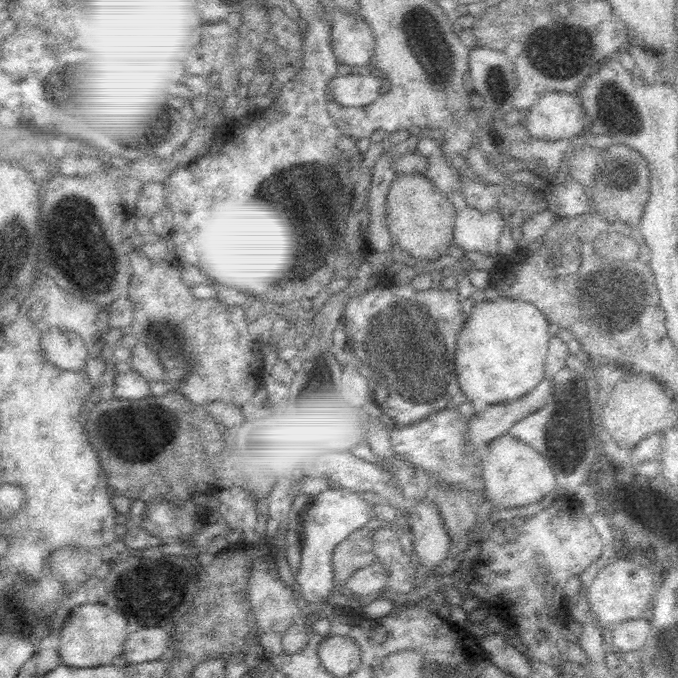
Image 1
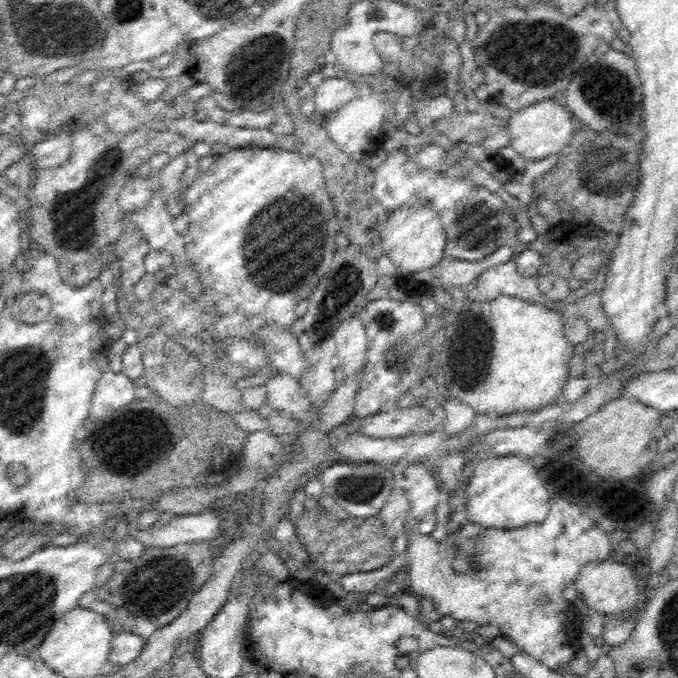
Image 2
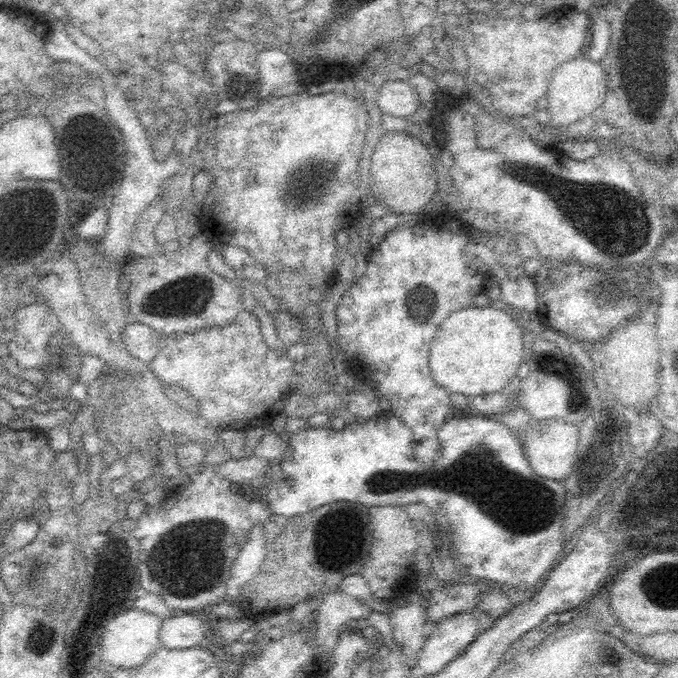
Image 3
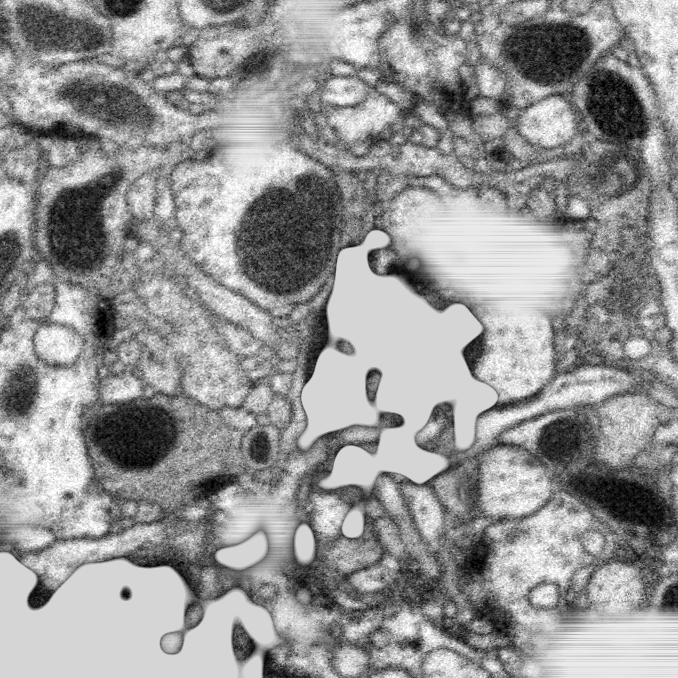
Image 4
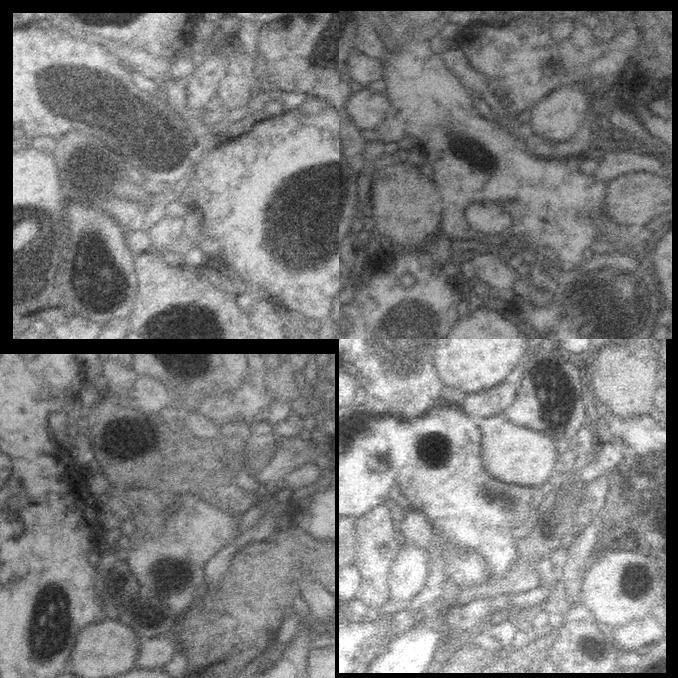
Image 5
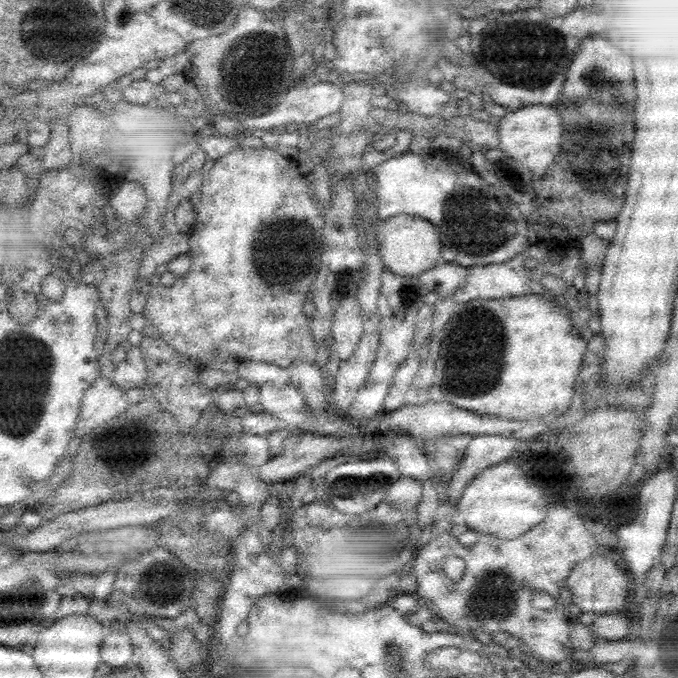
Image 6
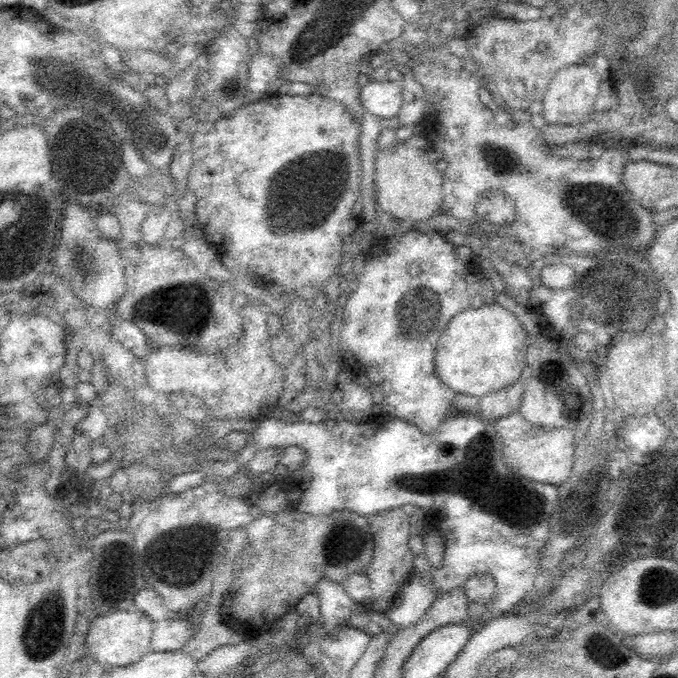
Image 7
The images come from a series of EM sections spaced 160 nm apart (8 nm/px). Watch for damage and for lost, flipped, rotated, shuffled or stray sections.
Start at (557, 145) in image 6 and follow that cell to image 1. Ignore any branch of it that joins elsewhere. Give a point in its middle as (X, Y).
(557, 116)

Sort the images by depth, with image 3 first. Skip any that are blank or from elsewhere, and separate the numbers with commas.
3, 7, 5, 1, 4, 2, 6

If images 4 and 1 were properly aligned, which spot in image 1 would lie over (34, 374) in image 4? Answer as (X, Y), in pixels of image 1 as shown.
(34, 374)

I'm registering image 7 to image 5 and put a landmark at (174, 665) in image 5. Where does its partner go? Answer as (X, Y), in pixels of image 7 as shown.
(179, 650)

